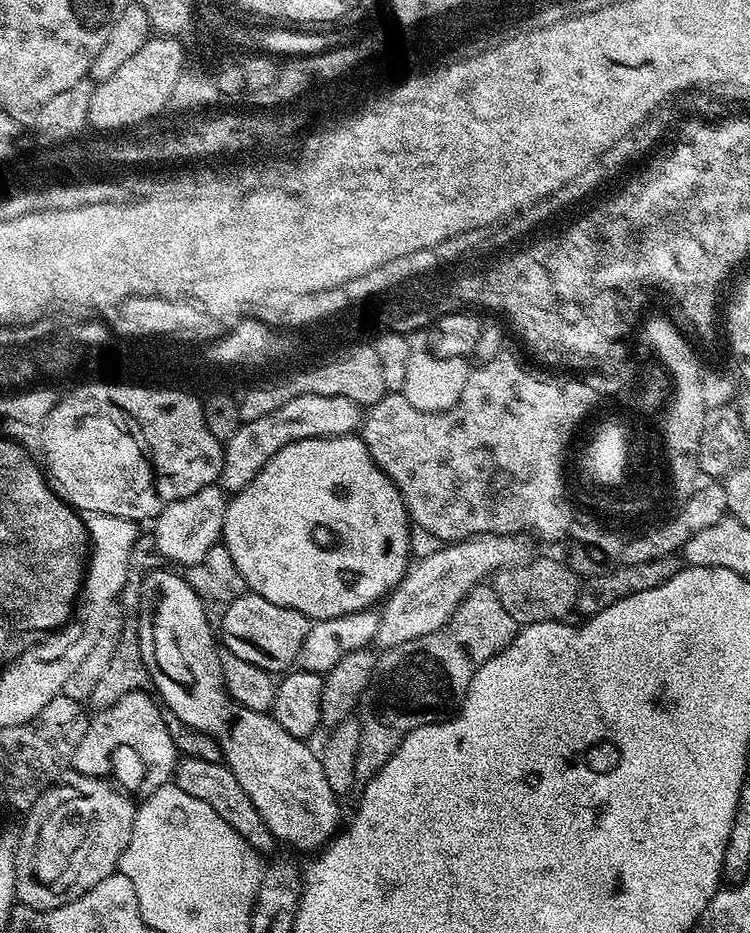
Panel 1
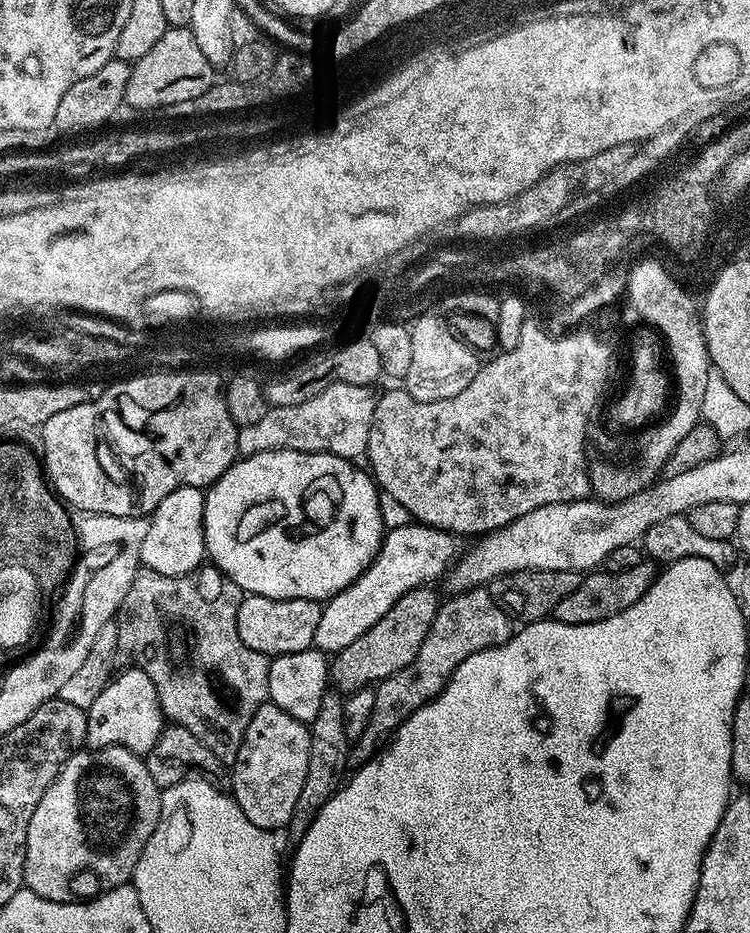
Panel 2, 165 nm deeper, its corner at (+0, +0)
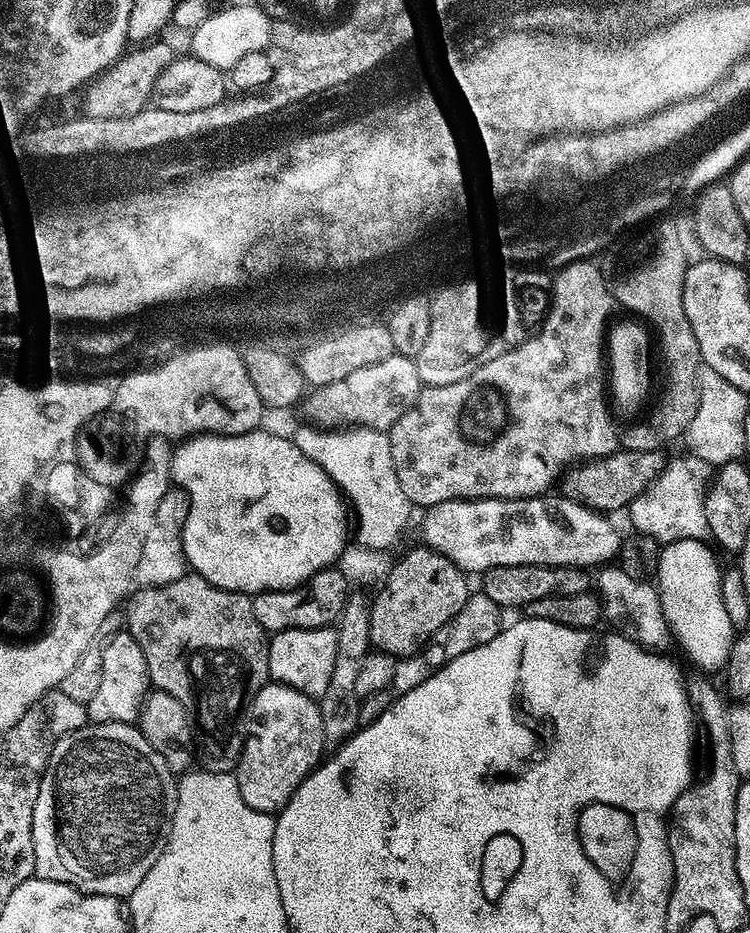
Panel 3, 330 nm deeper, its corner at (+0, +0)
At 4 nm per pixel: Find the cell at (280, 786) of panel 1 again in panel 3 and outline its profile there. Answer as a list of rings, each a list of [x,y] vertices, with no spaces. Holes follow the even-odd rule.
[[[269,682],[248,703],[247,720],[248,737],[243,737],[240,761],[234,769],[238,790],[246,806],[278,814],[325,755],[320,706],[313,697],[290,686]]]

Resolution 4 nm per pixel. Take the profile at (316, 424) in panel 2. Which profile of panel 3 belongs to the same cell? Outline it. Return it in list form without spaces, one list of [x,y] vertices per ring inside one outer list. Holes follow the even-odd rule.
[[[393,354],[386,362],[374,362],[374,366],[362,366],[354,374],[346,374],[338,382],[307,393],[303,401],[304,416],[309,425],[320,430],[347,430],[373,428],[387,432],[398,422],[400,415],[418,398],[422,385],[418,378],[415,359]]]

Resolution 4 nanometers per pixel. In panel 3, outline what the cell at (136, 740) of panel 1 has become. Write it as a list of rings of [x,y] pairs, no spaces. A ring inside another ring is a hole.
[[[121,630],[107,640],[102,650],[102,683],[87,704],[87,719],[94,724],[136,724],[149,691],[146,654],[127,630]]]

